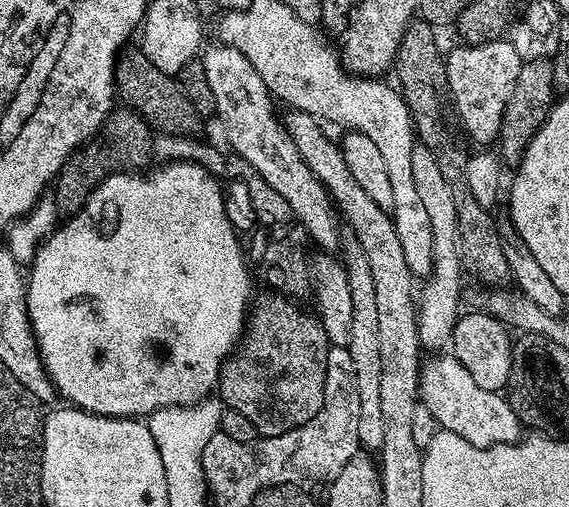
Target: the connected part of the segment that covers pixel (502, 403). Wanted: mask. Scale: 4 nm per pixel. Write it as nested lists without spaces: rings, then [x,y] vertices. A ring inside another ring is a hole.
[[[442,353],[435,359],[438,360],[421,368],[418,394],[421,406],[430,410],[441,430],[456,433],[456,437],[462,437],[473,447],[495,447],[501,443],[517,443],[523,438],[523,423],[516,417],[505,394],[480,389],[453,354]]]

